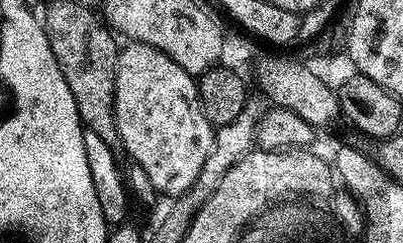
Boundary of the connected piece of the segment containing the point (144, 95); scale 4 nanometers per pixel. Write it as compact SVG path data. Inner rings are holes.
M129 41L117 52L113 112L121 147L132 162L143 165L158 196L176 197L191 189L213 148L215 128L203 113L197 84L167 53L151 45Z

